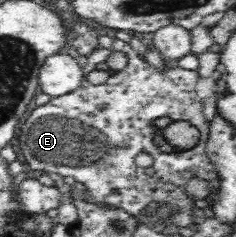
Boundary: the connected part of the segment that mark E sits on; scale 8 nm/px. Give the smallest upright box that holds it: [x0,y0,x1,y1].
[18,38,217,216]

